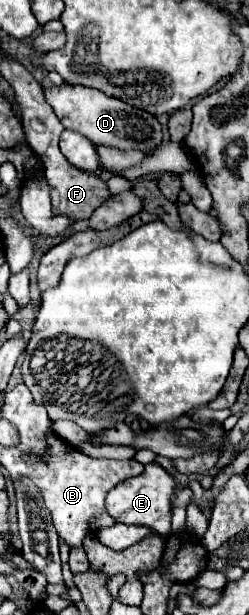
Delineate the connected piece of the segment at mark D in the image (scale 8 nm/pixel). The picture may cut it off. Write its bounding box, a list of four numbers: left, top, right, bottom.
[44,82,162,154]

